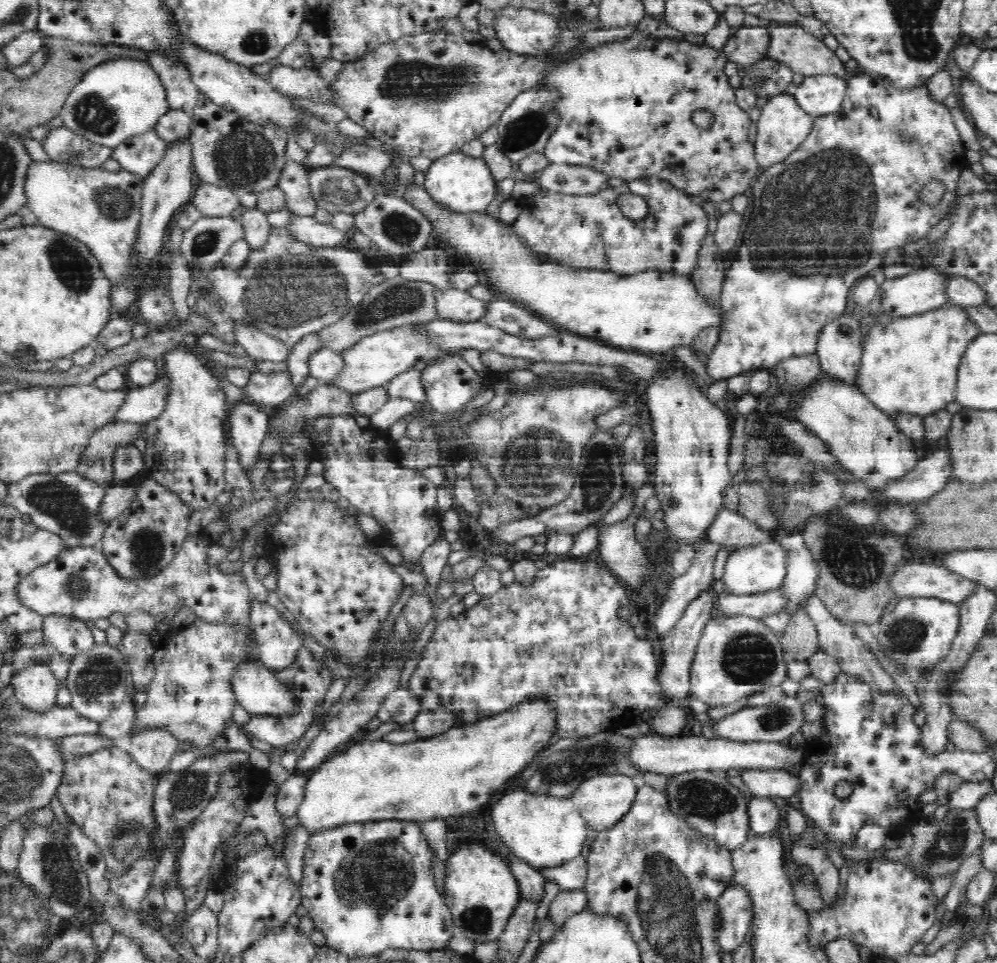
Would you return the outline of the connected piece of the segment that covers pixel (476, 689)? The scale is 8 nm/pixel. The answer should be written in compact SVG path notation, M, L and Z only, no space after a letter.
M565 560L548 563L537 572L534 584L530 588L524 589L522 586L512 583L508 587L500 589L496 596L482 599L475 607L464 611L458 618L450 616L438 623L437 629L424 649L423 659L409 680L408 688L416 696L424 696L428 690L434 690L441 700L441 706L455 712L460 717L460 721L464 721L464 724L480 722L480 720L509 711L514 705L530 701L543 692L561 710L559 712L561 715L559 716L558 736L562 739L586 738L619 726L630 726L639 721L645 710L654 712L664 708L662 691L665 692L665 690L659 681L660 666L656 664L653 647L647 640L639 640L628 622L621 621L618 617L620 608L629 607L630 600L627 593L627 590L620 586L619 578L607 567L600 566L596 562Z

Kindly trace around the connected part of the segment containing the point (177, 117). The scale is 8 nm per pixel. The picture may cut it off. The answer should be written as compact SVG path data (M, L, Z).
M169 109L168 114L162 118L155 130L169 146L190 142L194 134L192 112L177 112Z

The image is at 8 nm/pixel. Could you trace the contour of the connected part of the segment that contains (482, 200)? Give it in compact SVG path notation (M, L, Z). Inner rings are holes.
M454 152L434 161L427 170L425 186L434 200L451 206L456 212L486 211L499 196L498 182L486 161L465 156L461 152Z

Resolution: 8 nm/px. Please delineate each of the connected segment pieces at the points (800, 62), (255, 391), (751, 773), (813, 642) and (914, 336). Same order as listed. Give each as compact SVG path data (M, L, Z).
M775 23L770 28L771 43L768 51L769 58L785 64L794 74L808 77L834 76L843 81L850 80L857 71L848 70L846 62L842 62L834 50L824 45L823 41L814 37L794 23Z
M251 373L247 386L243 389L243 402L259 409L272 408L271 412L293 400L293 387L288 373L262 374Z
M744 769L740 772L740 780L746 786L749 800L760 797L786 800L798 792L800 777L795 778L783 769Z
M805 612L790 619L781 643L787 662L807 663L821 651L817 629Z
M944 307L926 314L899 317L887 325L870 329L863 341L860 364L854 372L852 384L882 415L896 422L898 417L908 415L924 420L955 400L955 385L962 354L967 344L981 335L980 330L968 320L962 307Z

